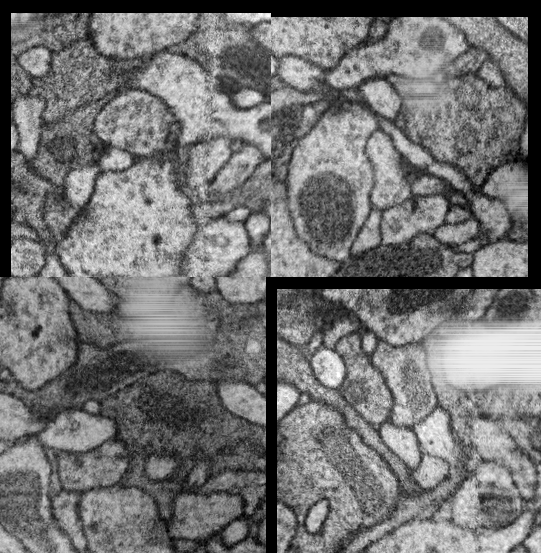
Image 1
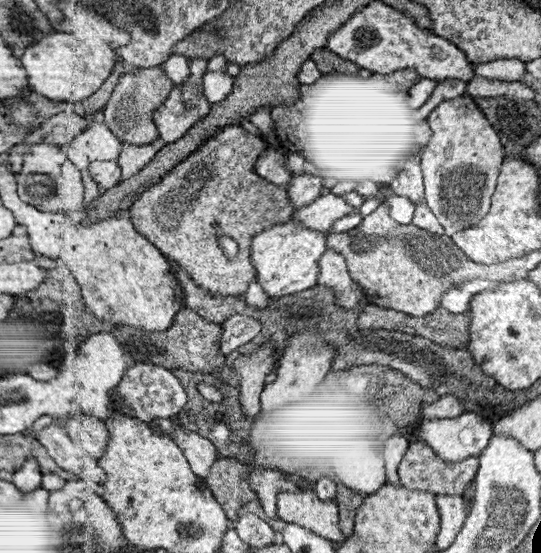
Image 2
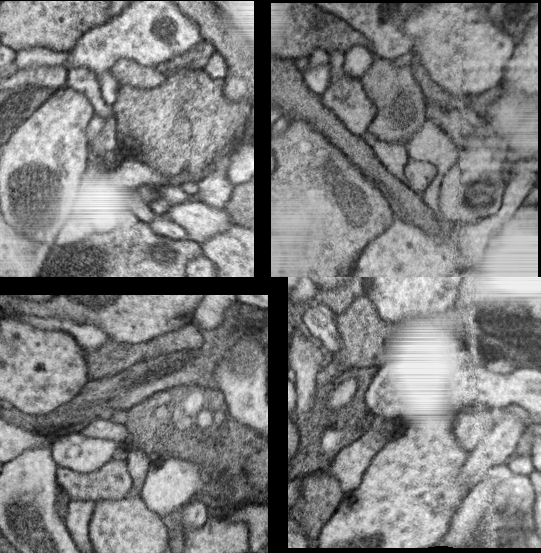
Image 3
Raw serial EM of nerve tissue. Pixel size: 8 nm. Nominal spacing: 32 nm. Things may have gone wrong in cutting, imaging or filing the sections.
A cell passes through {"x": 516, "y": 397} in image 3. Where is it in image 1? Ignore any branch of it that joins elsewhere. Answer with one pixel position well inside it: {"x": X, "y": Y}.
{"x": 199, "y": 102}

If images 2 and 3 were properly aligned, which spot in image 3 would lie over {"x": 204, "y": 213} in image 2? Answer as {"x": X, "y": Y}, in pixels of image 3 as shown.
{"x": 320, "y": 206}

